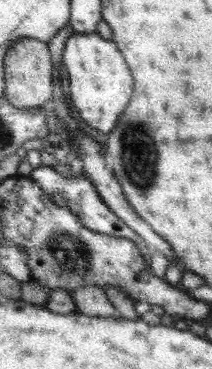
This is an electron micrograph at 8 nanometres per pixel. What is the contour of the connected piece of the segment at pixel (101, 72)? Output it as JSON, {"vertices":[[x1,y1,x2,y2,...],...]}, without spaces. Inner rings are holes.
{"vertices":[[74,33,68,38,62,62,70,77,70,93,73,105,88,126,108,135,130,102,134,90,134,78,122,54,113,41,105,40,96,33]]}

